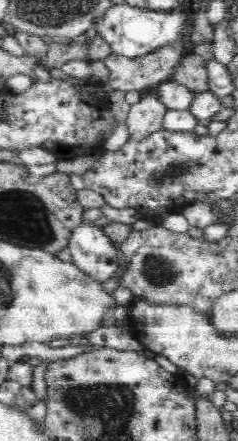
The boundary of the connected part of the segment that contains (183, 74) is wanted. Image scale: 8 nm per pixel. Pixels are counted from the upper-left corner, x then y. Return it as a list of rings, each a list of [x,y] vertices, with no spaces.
[[[192,53],[180,61],[170,80],[183,86],[193,96],[208,92],[206,62]]]

